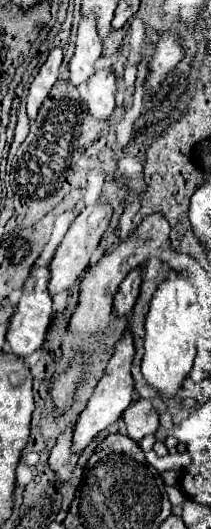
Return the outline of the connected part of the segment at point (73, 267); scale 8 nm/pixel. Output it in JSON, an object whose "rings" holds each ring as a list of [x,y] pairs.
{"rings":[[[94,203],[94,205],[88,205],[70,225],[68,233],[64,235],[62,243],[58,245],[56,253],[54,253],[54,259],[48,263],[48,269],[50,269],[50,281],[48,281],[48,291],[50,295],[54,297],[56,293],[64,291],[64,289],[70,289],[76,279],[86,271],[94,251],[96,251],[96,245],[104,233],[104,229],[108,227],[108,221],[112,217],[112,207],[110,205],[102,205],[102,203]]]}

